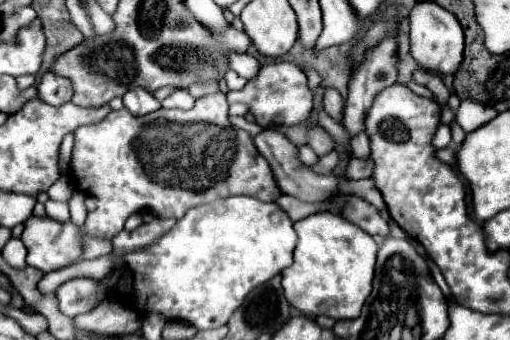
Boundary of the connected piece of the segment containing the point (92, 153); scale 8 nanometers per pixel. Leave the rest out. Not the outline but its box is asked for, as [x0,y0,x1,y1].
[73,94,281,238]

